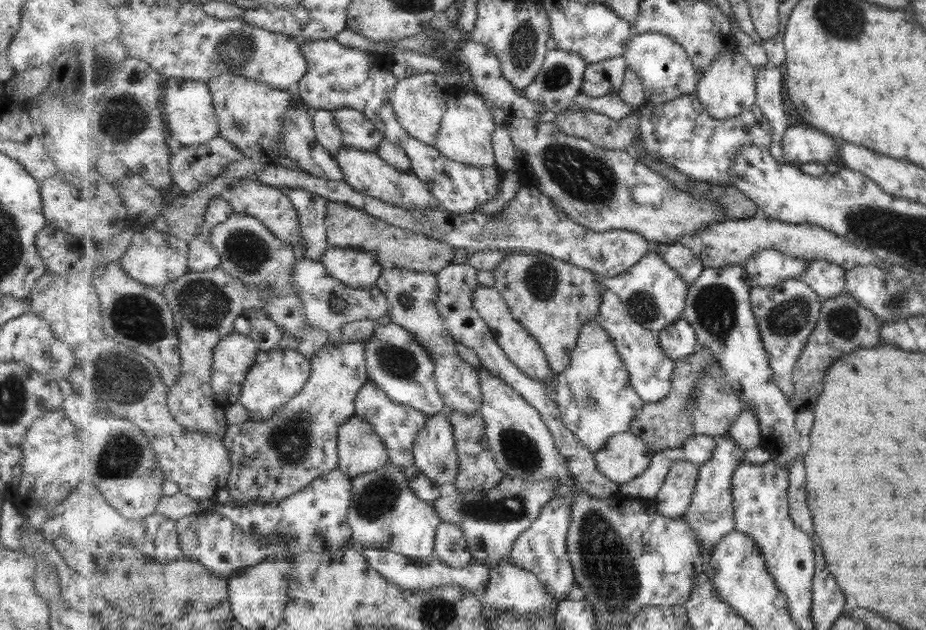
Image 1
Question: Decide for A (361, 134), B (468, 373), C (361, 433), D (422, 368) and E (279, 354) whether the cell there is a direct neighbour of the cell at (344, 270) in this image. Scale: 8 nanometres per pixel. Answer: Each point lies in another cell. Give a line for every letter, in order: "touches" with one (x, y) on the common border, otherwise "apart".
A: apart
B: touches (379, 276)
C: apart
D: apart
E: apart

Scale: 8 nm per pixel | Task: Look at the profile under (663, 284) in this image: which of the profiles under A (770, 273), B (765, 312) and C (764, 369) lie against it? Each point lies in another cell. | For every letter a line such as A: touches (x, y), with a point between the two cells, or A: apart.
A: apart
B: apart
C: touches (686, 301)

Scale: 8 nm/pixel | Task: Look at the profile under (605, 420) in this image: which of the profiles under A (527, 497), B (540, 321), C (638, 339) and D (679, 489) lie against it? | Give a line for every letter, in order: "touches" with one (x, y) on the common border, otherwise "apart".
A: apart
B: touches (576, 344)
C: touches (621, 358)
D: apart

